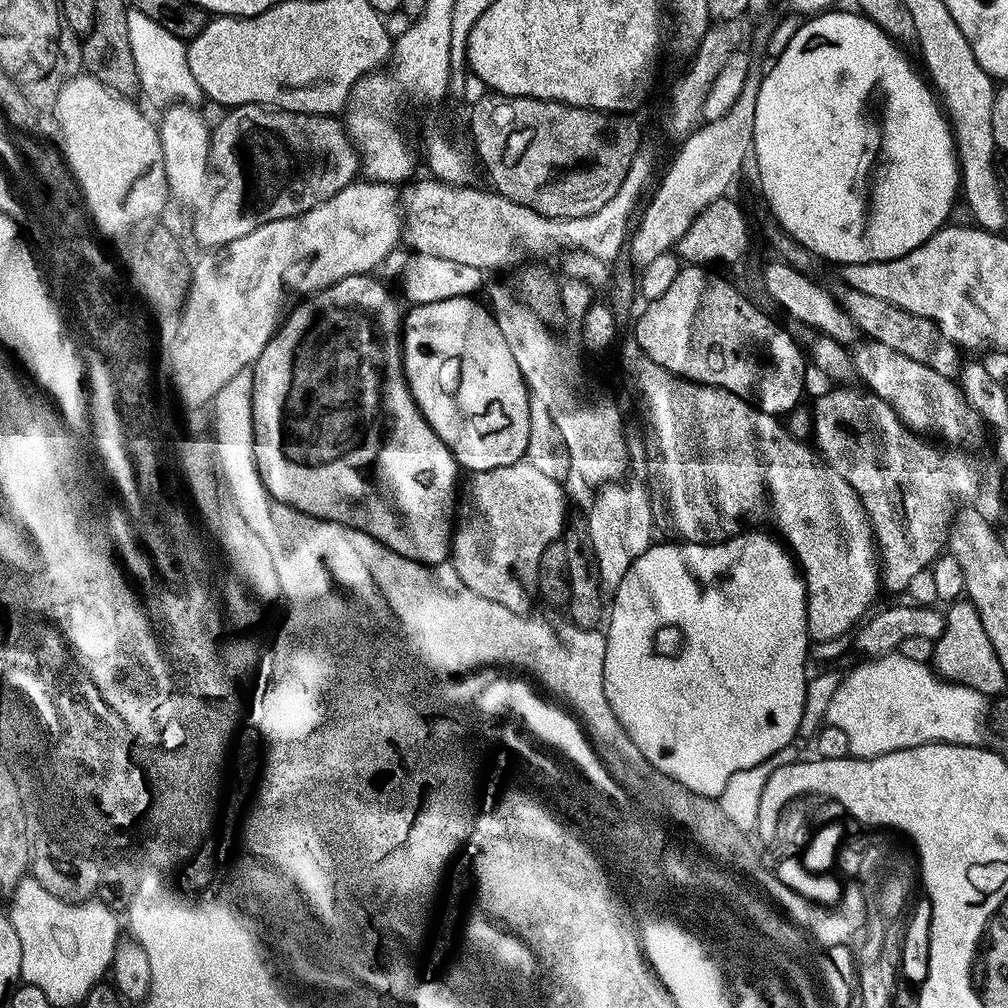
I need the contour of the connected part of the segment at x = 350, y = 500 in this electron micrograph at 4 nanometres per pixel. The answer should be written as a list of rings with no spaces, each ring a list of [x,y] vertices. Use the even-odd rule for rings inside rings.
[[[372,274],[347,276],[334,282],[329,288],[321,288],[319,292],[313,292],[307,298],[301,299],[297,303],[300,305],[296,309],[293,307],[283,317],[280,327],[256,359],[252,374],[252,437],[256,443],[256,470],[260,473],[266,490],[275,500],[289,504],[308,516],[317,516],[320,520],[333,520],[339,524],[349,524],[351,528],[363,528],[378,543],[394,550],[398,556],[405,556],[418,564],[435,566],[445,563],[452,551],[454,509],[458,504],[458,465],[452,451],[428,425],[410,394],[408,383],[404,380],[401,301],[398,296],[396,301],[395,294],[387,292],[379,283],[384,285]]]

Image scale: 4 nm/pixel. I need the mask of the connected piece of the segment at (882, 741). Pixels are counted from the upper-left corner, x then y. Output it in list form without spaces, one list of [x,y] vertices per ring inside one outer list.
[[[899,652],[888,653],[860,663],[845,678],[830,701],[825,723],[837,725],[849,739],[849,755],[868,759],[898,749],[947,743],[979,747],[987,745],[994,733],[986,726],[989,699],[964,684],[947,681],[928,665],[911,661]]]

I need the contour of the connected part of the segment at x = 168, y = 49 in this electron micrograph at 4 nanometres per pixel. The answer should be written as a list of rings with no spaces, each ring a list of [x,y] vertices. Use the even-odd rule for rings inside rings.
[[[129,11],[128,18],[130,45],[131,50],[134,50],[134,66],[138,70],[140,89],[143,96],[145,95],[152,105],[163,105],[162,107],[180,101],[192,106],[198,103],[196,101],[199,99],[202,100],[204,95],[198,86],[198,82],[194,79],[194,74],[190,71],[185,43],[175,37],[174,34],[170,34],[168,30],[163,29],[154,19],[146,17],[141,12]]]

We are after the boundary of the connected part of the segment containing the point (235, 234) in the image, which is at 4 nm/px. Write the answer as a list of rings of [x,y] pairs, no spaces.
[[[239,104],[225,113],[210,132],[210,164],[220,171],[220,185],[215,185],[208,209],[192,224],[201,249],[220,248],[266,222],[310,210],[353,183],[361,171],[360,153],[335,115],[313,116],[262,104]]]

